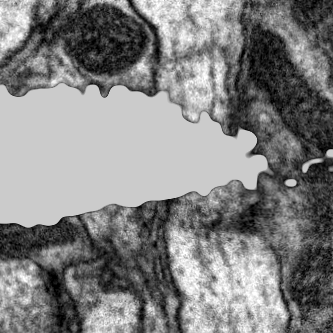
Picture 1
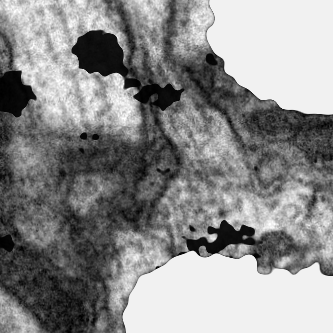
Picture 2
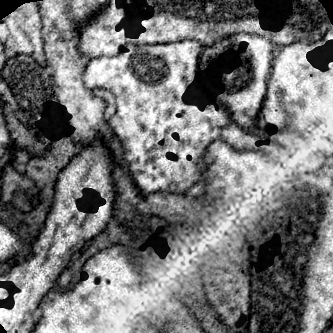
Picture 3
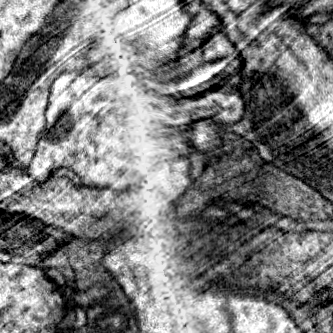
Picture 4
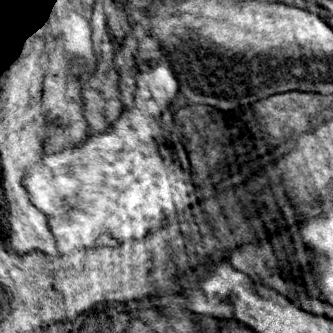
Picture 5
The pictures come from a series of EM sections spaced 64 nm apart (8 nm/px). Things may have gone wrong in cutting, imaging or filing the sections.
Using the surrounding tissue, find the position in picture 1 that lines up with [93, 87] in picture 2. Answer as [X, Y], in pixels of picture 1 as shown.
[216, 284]

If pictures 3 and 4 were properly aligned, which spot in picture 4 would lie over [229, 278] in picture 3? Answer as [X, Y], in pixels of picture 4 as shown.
[283, 186]

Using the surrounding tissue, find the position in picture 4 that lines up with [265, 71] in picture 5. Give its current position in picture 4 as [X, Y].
[313, 162]

